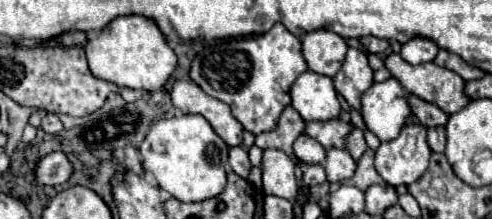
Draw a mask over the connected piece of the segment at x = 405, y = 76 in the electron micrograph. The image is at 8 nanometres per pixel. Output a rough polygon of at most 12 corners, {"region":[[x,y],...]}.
{"region":[[436,63],[386,67],[412,95],[446,115],[468,105],[464,79]]}

